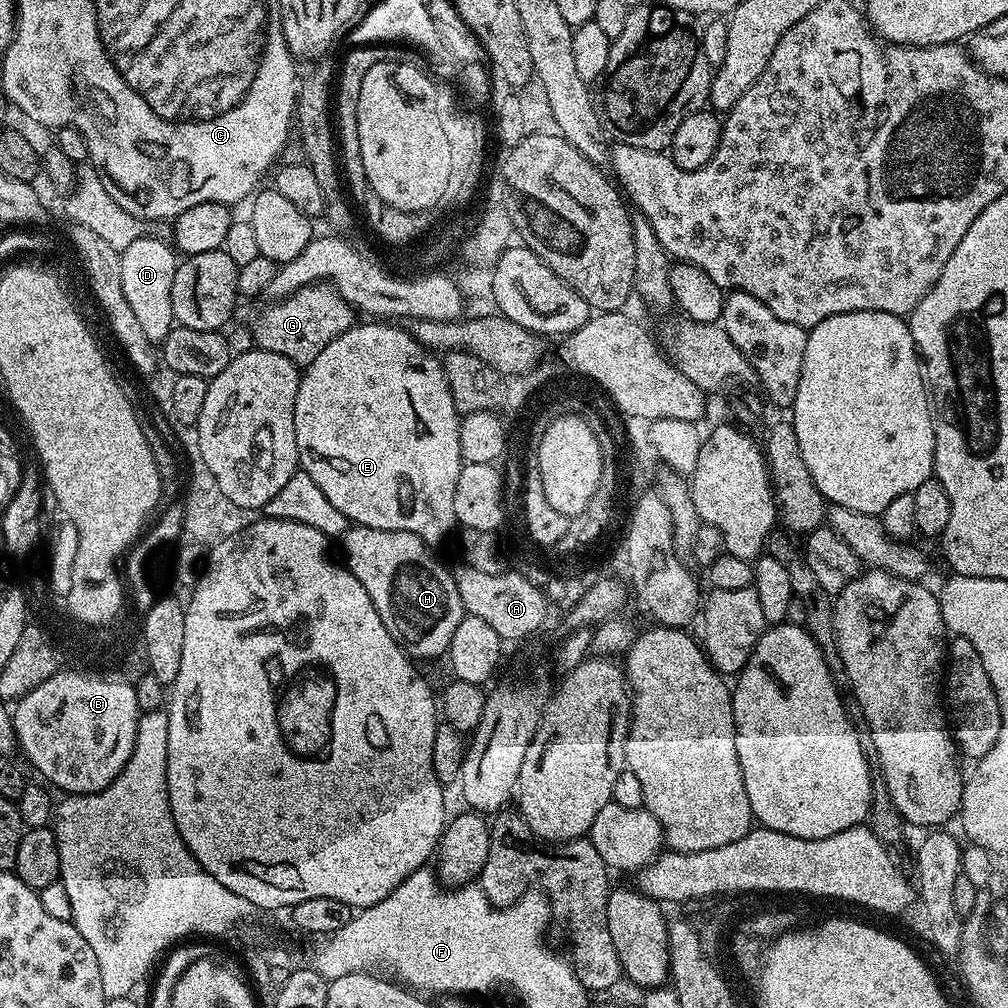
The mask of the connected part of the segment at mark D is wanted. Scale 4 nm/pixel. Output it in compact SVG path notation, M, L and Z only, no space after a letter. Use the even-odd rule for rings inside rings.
M145 234L139 236L134 242L130 242L130 246L126 246L124 251L120 253L122 291L126 294L126 299L130 302L130 307L134 310L135 317L138 318L143 333L152 342L164 341L166 334L174 326L172 307L170 306L170 286L174 282L178 256L173 245L167 239L164 240L159 240L158 237L151 236L151 234Z

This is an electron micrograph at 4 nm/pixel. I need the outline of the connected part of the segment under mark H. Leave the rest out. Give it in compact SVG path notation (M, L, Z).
M350 526L342 537L343 563L362 582L378 618L409 657L447 653L458 622L466 615L452 572L432 557L433 549L409 532Z

